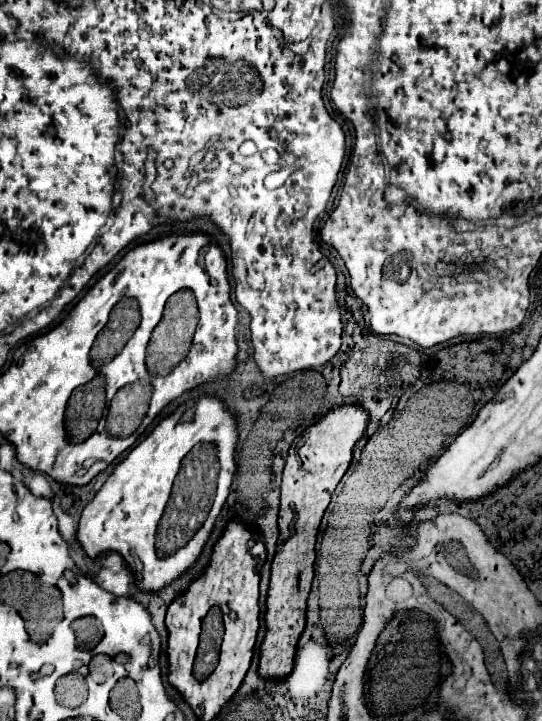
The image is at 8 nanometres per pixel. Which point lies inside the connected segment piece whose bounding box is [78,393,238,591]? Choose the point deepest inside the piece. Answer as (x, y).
(123, 516)

